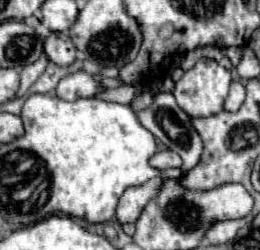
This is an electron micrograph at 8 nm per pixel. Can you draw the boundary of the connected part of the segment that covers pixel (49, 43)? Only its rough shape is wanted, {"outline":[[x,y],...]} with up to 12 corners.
{"outline":[[67,31],[49,33],[43,51],[57,65],[71,65],[77,49]]}

